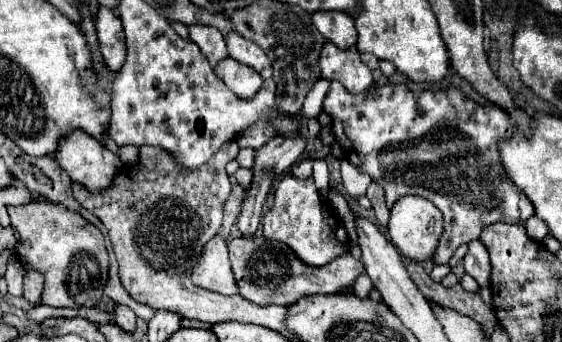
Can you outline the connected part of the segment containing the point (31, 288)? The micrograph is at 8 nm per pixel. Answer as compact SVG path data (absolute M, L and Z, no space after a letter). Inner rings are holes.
M26 270L24 274L24 298L32 304L38 304L44 286L44 276L38 270Z

